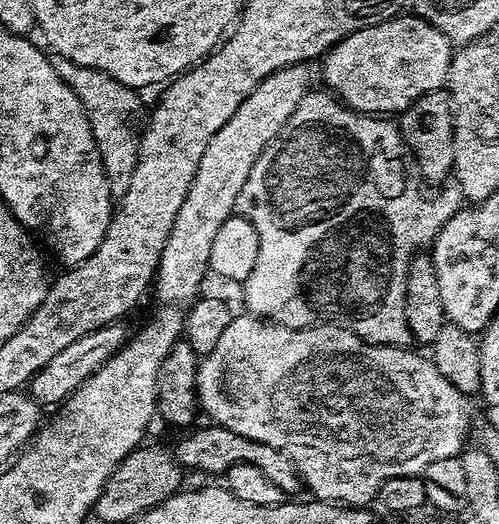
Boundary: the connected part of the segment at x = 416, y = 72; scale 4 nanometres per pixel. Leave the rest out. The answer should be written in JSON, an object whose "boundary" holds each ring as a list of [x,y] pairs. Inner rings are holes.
{"boundary":[[[410,17],[399,18],[396,22],[379,22],[376,26],[367,26],[340,38],[321,58],[326,89],[342,99],[350,109],[372,116],[391,116],[391,113],[402,112],[422,94],[440,89],[447,81],[453,43],[424,18]]]}

